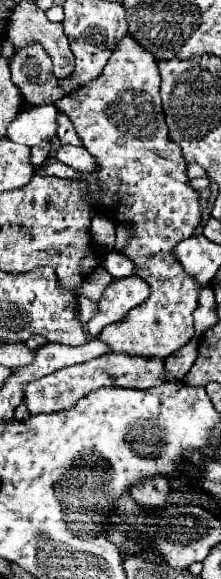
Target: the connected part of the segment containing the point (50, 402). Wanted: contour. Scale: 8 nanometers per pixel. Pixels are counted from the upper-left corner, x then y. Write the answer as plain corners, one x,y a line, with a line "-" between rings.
104,354
100,358
94,358
84,364
68,366
62,370
56,370
44,378
32,380
24,388
24,404
30,414
40,414
40,412
58,412
64,408
74,406
84,394
98,390
102,386
118,386
118,388
152,388
164,382
164,362
158,358
136,358
132,354

